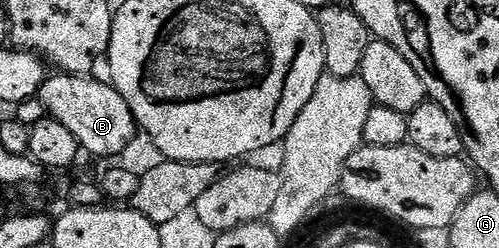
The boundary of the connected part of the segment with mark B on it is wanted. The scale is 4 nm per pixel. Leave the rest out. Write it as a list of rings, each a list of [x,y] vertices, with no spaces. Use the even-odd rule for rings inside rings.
[[[59,72],[54,76],[47,80],[37,96],[44,103],[47,114],[64,123],[64,127],[76,135],[79,146],[85,152],[87,149],[98,157],[117,158],[132,143],[136,134],[134,115],[125,99],[113,84],[105,80],[93,81],[95,78],[90,75]]]

